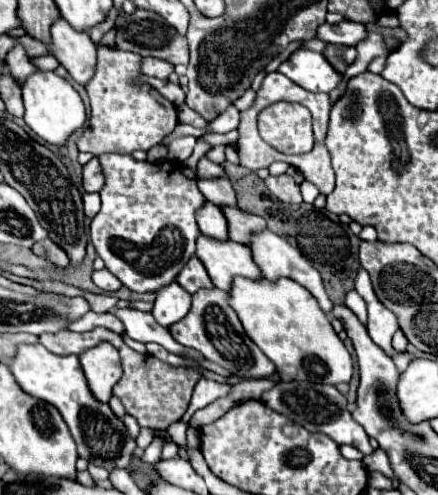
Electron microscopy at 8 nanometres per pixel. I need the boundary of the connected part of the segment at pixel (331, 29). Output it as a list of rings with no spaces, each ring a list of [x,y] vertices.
[[[341,20],[339,24],[321,24],[315,32],[317,40],[323,40],[327,44],[343,44],[343,46],[355,46],[359,40],[365,38],[365,26],[353,20]]]

